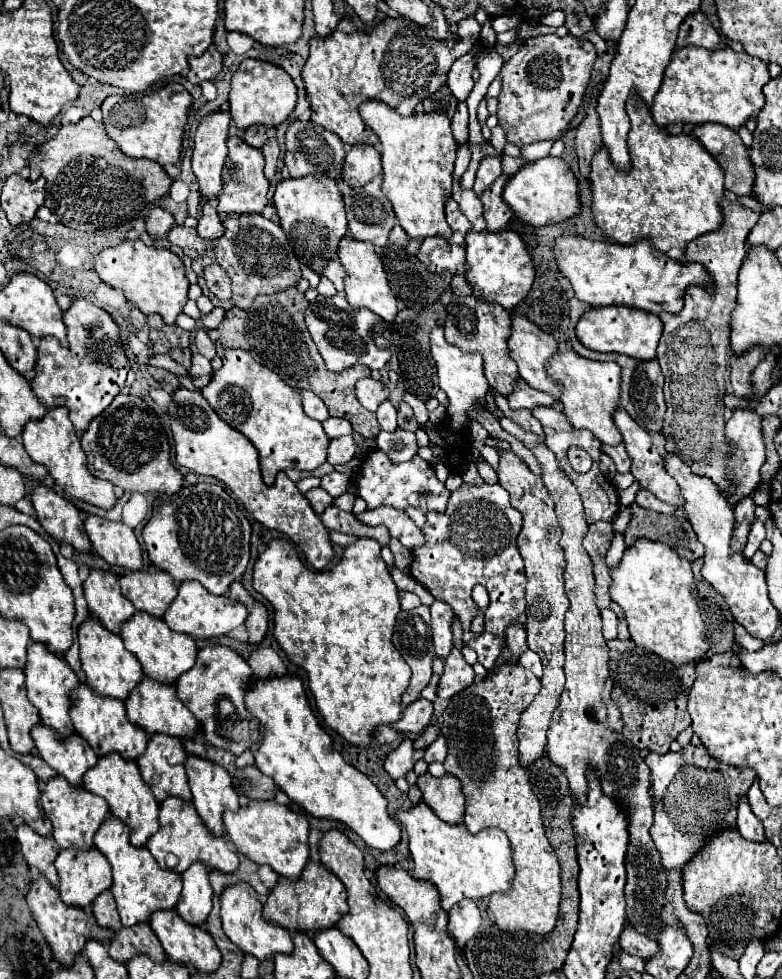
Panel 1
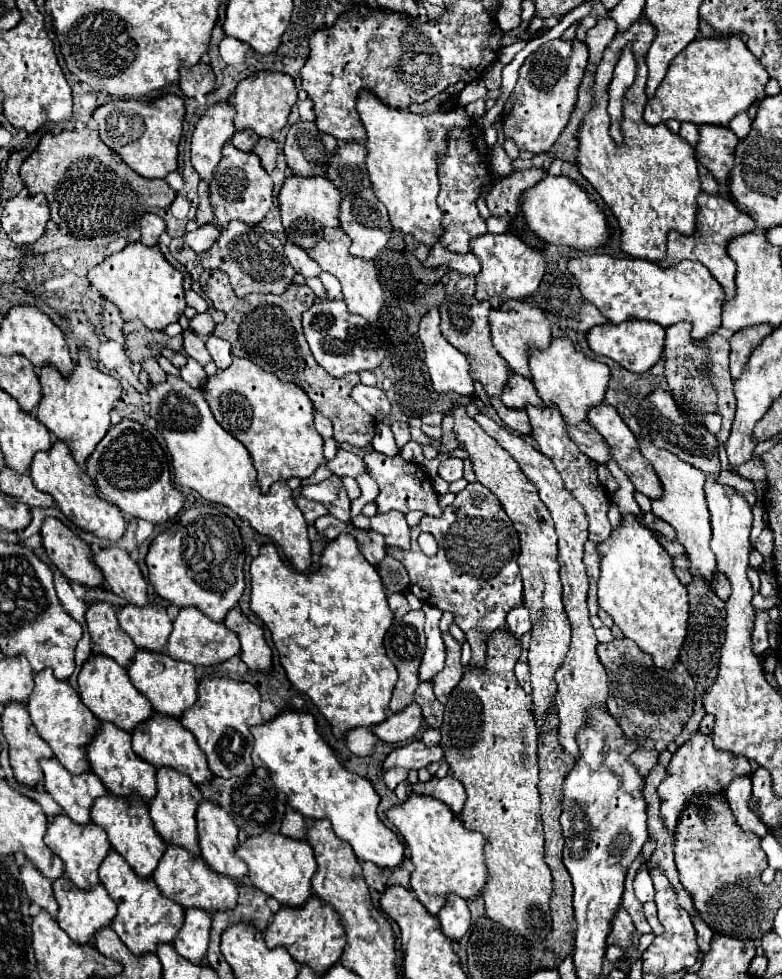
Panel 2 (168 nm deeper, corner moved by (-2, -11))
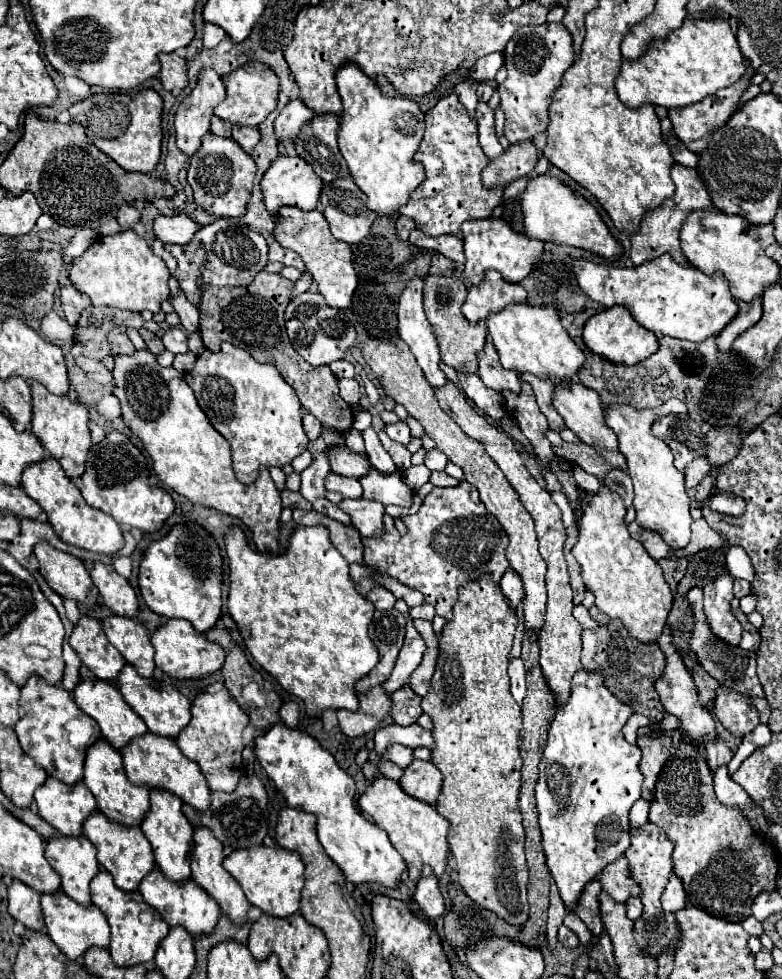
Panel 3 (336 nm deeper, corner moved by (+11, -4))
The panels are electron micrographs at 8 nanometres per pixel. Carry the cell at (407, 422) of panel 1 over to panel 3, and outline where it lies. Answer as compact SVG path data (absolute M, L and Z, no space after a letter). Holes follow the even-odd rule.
M382 429L380 433L380 441L382 441L382 447L390 453L390 457L392 457L392 461L396 463L396 467L400 469L400 471L404 471L404 469L408 469L410 467L410 451L404 447L404 445L400 445L400 443L396 443L396 441L392 441L388 435L386 435L386 431Z

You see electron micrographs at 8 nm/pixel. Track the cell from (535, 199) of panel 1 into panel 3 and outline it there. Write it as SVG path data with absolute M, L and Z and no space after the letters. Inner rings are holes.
M548 173L528 181L528 187L522 193L522 213L524 213L524 233L532 239L580 247L604 259L620 257L622 251L620 243L612 237L608 227L600 219L598 211L584 197L574 195L560 179Z

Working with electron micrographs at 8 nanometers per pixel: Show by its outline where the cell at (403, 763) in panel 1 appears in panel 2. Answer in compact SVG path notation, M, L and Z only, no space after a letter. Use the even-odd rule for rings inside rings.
M421 740L417 742L409 742L405 746L395 748L383 762L383 768L395 768L395 766L403 766L409 770L419 770L425 768L431 762L439 762L443 758L443 750L439 746L427 748Z

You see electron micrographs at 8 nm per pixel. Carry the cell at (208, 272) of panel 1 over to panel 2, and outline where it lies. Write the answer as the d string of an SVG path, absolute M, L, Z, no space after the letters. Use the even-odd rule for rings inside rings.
M205 270L199 276L199 284L203 292L207 294L207 298L213 302L213 306L227 314L227 320L215 326L213 336L231 342L233 356L249 356L251 362L275 374L281 382L289 382L303 388L305 394L311 398L315 410L333 422L333 430L335 430L333 438L339 444L367 448L373 442L375 420L365 410L361 410L349 396L353 386L359 384L359 374L333 378L331 374L325 374L321 366L317 366L317 360L313 358L309 350L309 344L303 334L303 326L301 326L301 314L309 310L315 300L315 294L311 292L309 286L293 284L281 296L249 294L249 298L239 300L233 294L229 276L221 270Z

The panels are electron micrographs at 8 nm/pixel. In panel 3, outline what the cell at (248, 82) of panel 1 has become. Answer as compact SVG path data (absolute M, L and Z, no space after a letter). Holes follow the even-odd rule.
M258 61L246 63L240 69L234 69L230 75L224 77L226 83L226 99L214 109L214 115L236 125L260 125L274 109L278 101L278 77L276 73Z

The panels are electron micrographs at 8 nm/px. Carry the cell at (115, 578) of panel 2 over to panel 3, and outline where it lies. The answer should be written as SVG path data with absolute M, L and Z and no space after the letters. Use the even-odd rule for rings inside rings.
M94 563L94 569L90 571L90 577L94 585L98 587L104 605L114 613L122 617L136 617L138 613L138 599L130 583L120 577L112 565Z

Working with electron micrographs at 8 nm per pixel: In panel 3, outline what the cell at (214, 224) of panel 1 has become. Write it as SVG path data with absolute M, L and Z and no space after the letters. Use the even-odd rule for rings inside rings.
M186 213L158 215L154 219L154 235L164 245L168 245L168 243L186 245L188 241L192 241L196 231L198 231L198 225Z

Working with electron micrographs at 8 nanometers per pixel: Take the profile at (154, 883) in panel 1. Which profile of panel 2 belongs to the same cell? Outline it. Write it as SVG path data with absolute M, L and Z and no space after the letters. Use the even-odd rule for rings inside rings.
M109 850L107 858L101 862L99 868L99 882L105 884L107 892L119 906L119 912L113 920L113 930L121 936L121 940L133 954L139 956L145 952L155 952L157 944L173 942L177 930L183 924L185 908L177 902L169 902L169 898L163 896L157 888L153 878L139 878L119 852Z

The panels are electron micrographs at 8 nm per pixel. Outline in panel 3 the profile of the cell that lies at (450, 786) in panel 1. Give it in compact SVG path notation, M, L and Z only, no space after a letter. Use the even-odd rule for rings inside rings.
M414 759L404 769L404 775L398 779L398 783L402 791L408 793L410 797L434 805L442 787L442 775L432 761Z

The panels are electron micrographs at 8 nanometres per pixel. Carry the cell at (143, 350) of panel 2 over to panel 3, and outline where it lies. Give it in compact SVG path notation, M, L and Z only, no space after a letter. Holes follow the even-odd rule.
M88 307L82 311L78 323L74 325L74 341L80 343L82 355L98 361L104 359L110 353L106 335L116 325L134 327L134 329L144 327L152 333L160 331L160 327L154 321L144 321L140 313L126 309L112 309L112 307Z

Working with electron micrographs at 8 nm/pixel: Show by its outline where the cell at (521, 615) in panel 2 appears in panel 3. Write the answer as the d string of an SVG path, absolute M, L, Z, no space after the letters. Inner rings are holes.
M508 569L504 573L504 577L500 579L500 587L502 587L502 591L512 607L516 607L524 599L524 585L522 585L520 575L516 575L516 571Z

